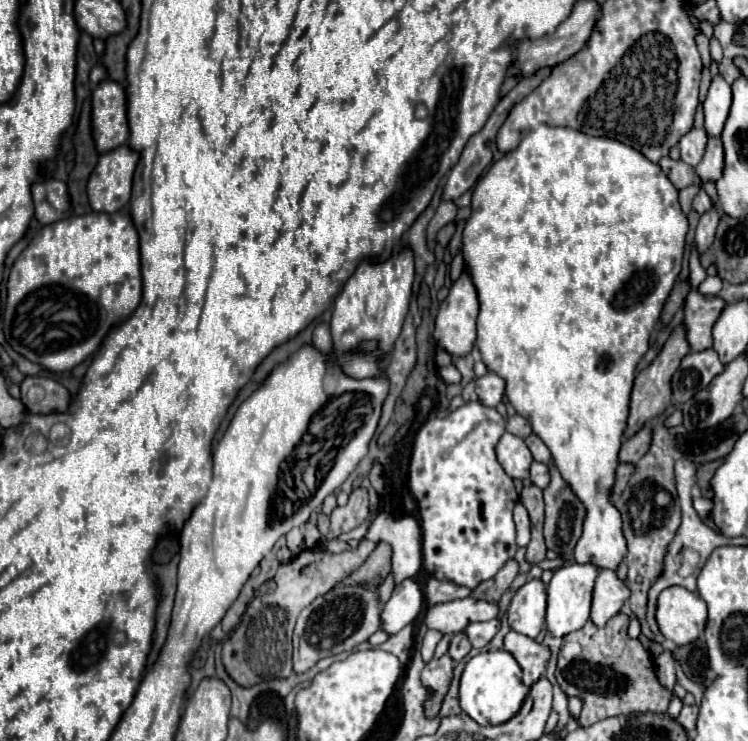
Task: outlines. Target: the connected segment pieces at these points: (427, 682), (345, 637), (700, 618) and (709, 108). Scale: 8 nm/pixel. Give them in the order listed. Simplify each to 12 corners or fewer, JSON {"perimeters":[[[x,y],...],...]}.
{"perimeters":[[[452,657],[426,663],[422,685],[430,691],[424,703],[428,719],[438,717],[452,683]],[[336,585],[298,617],[294,673],[380,629],[376,593]],[[684,587],[656,601],[660,633],[676,645],[704,631],[706,605]],[[714,75],[704,99],[704,129],[722,133],[732,103],[730,85]]]}

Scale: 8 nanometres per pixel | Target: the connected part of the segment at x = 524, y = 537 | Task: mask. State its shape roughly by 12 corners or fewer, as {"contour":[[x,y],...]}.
{"contour":[[522,503],[514,507],[518,547],[530,541],[530,519]]}

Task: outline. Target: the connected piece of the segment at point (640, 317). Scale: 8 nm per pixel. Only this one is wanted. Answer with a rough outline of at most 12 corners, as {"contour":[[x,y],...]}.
{"contour":[[536,127],[472,191],[488,371],[626,557],[608,489],[688,218]]}

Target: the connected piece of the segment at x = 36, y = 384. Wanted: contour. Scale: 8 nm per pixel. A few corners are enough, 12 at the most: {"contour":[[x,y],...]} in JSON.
{"contour":[[28,375],[22,403],[30,413],[64,411],[68,389]]}

